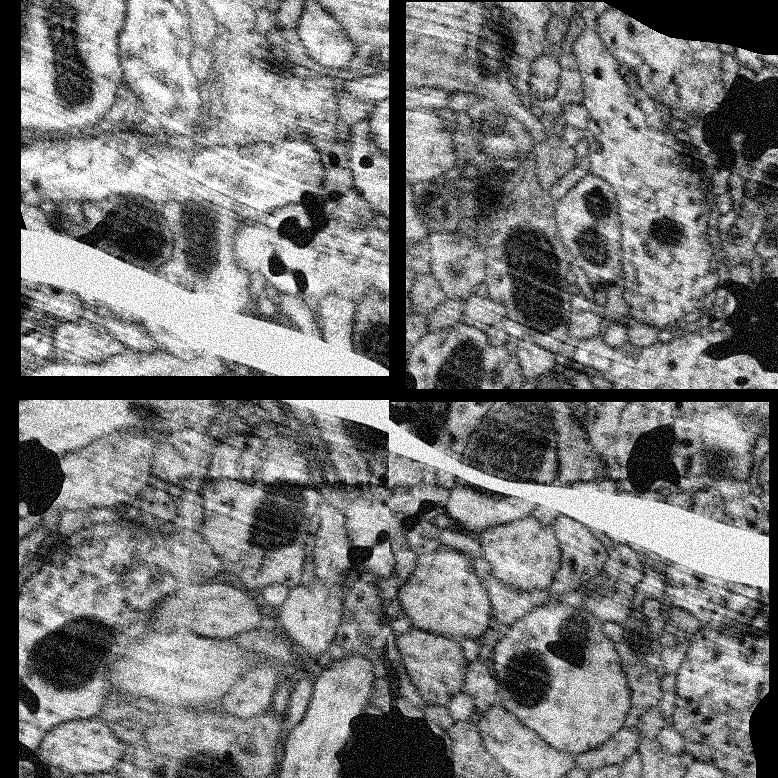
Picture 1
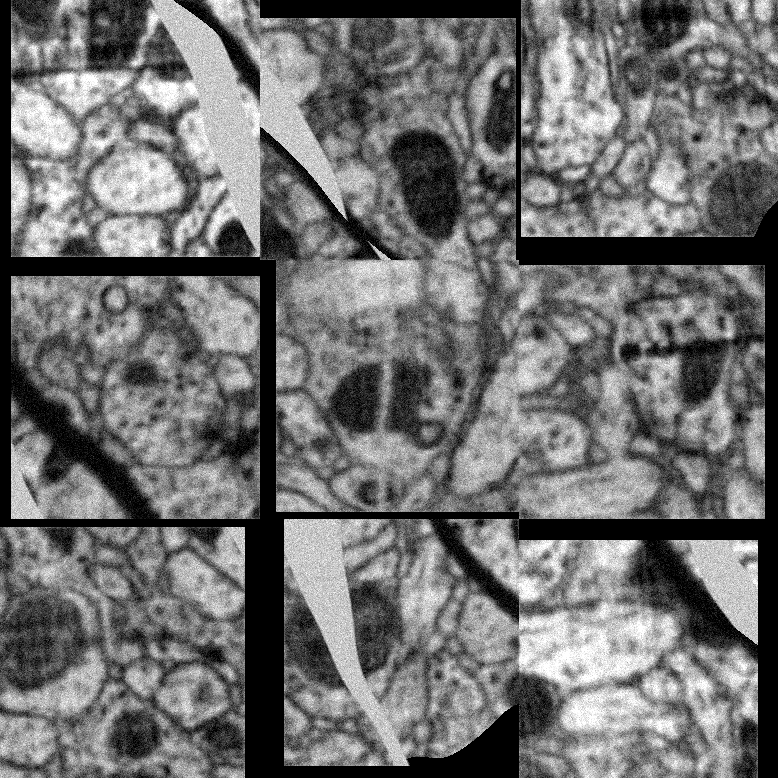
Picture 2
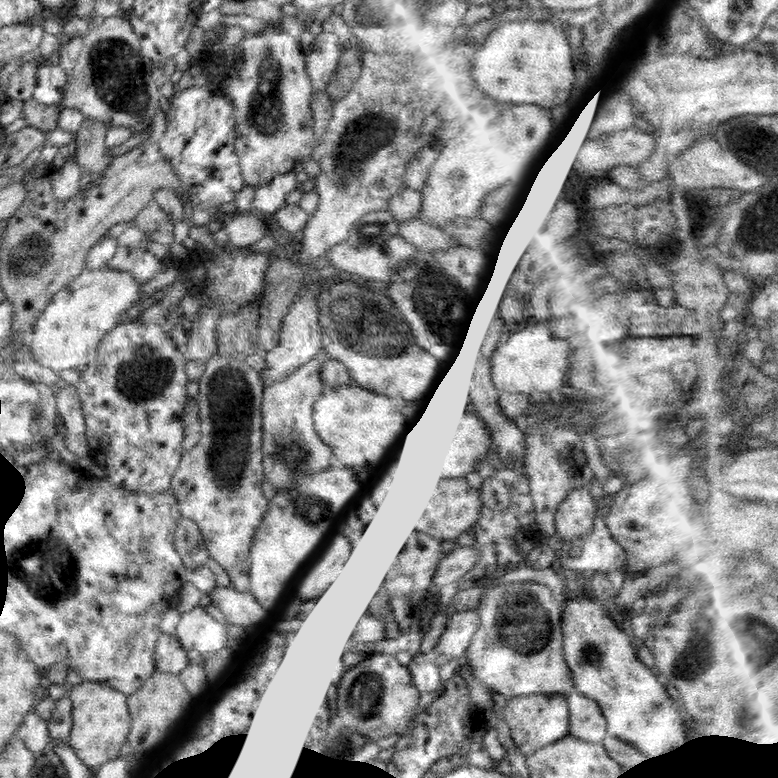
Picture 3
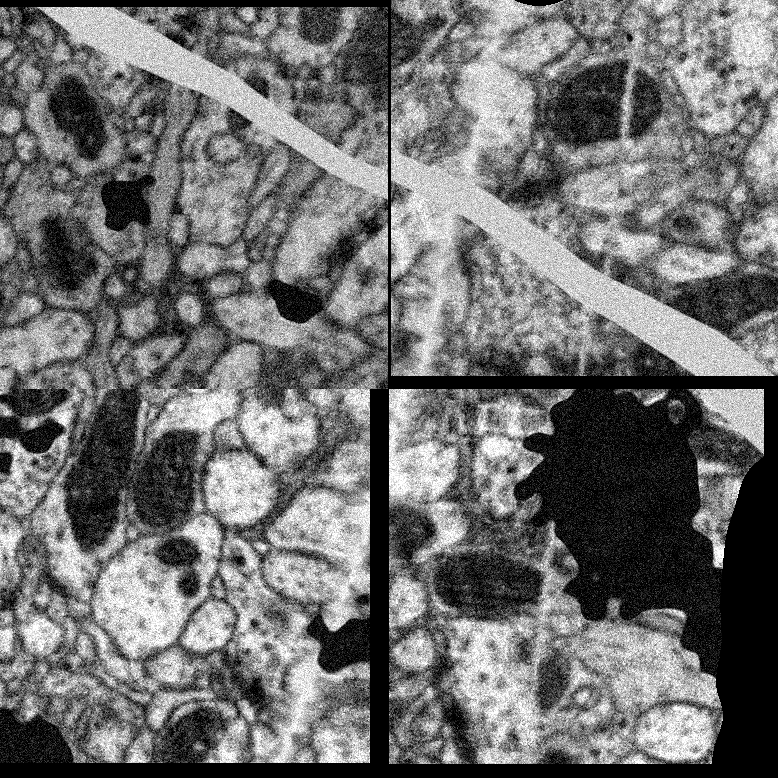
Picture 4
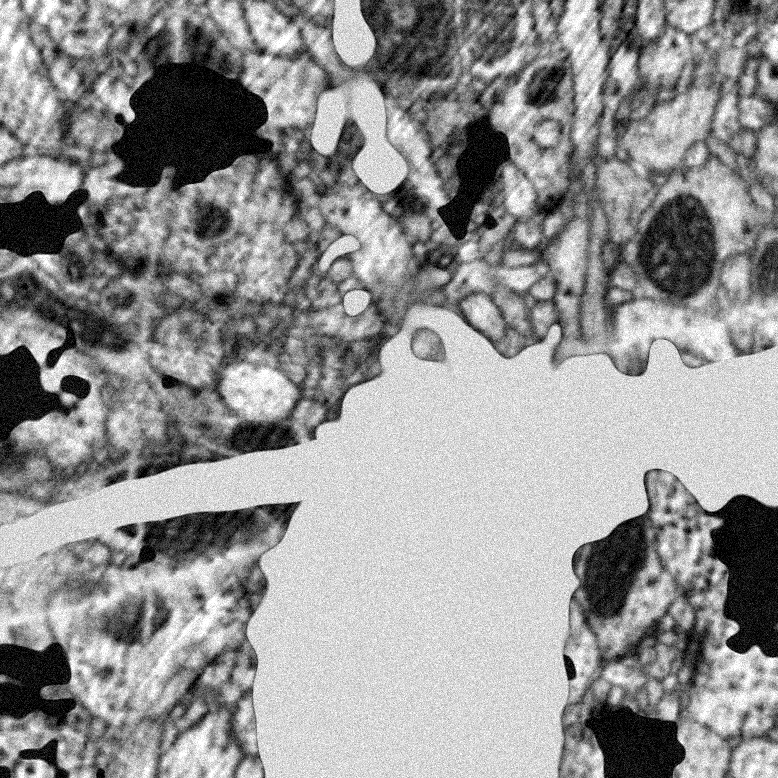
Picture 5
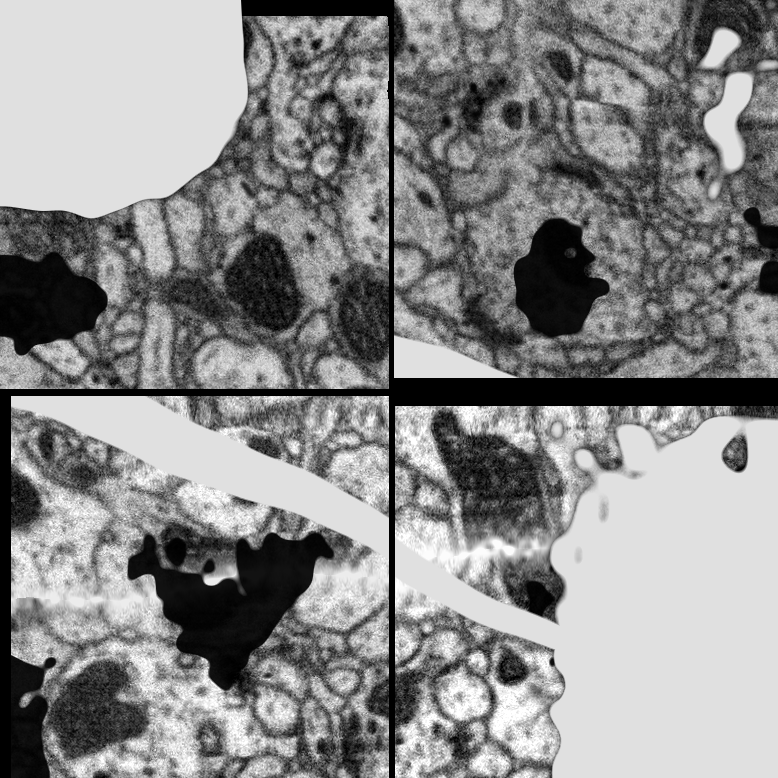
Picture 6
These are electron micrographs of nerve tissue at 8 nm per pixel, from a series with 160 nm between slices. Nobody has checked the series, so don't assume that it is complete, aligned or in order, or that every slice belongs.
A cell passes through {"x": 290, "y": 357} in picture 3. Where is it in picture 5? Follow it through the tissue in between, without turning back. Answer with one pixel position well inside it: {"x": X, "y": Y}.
{"x": 481, "y": 309}

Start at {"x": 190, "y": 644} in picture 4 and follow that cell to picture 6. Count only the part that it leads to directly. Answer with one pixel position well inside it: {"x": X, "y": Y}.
{"x": 465, "y": 697}

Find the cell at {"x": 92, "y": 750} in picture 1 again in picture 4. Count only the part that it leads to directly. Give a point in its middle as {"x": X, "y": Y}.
{"x": 677, "y": 733}

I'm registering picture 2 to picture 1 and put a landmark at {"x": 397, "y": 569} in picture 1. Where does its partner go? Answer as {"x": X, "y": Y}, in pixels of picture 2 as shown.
{"x": 101, "y": 155}

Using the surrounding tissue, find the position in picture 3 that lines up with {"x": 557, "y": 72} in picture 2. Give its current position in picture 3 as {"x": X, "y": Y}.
{"x": 227, "y": 119}

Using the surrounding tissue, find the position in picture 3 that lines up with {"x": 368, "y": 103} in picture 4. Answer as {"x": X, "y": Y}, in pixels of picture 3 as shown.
{"x": 396, "y": 45}

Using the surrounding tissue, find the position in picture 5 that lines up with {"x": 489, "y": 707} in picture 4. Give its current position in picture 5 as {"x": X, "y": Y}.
{"x": 189, "y": 628}

